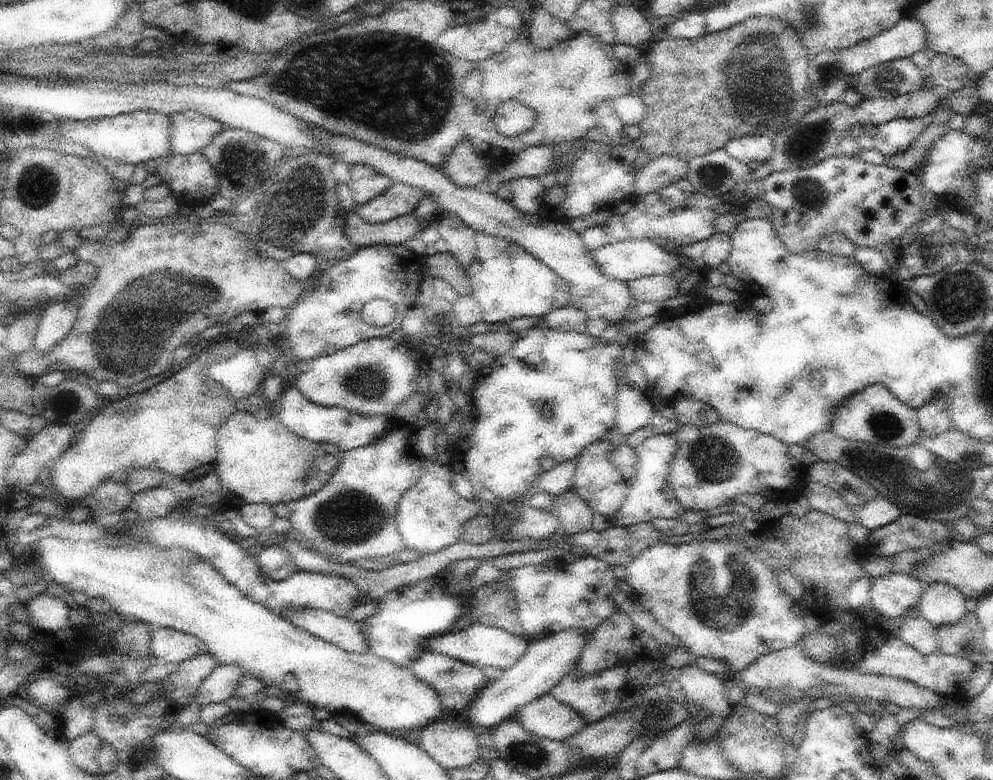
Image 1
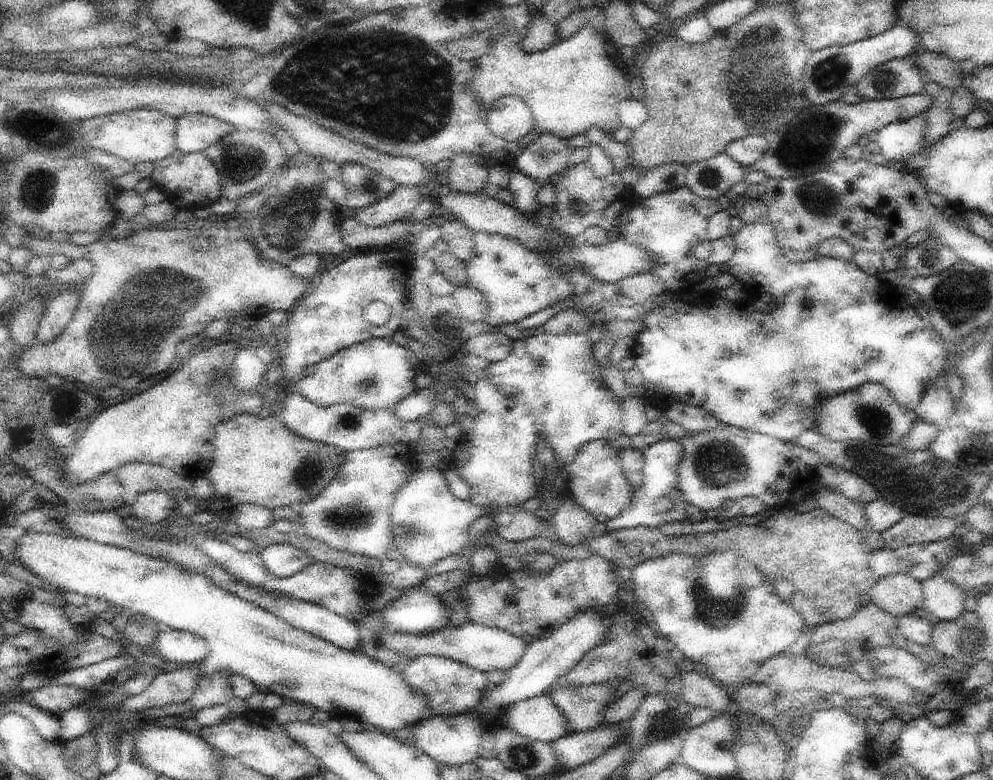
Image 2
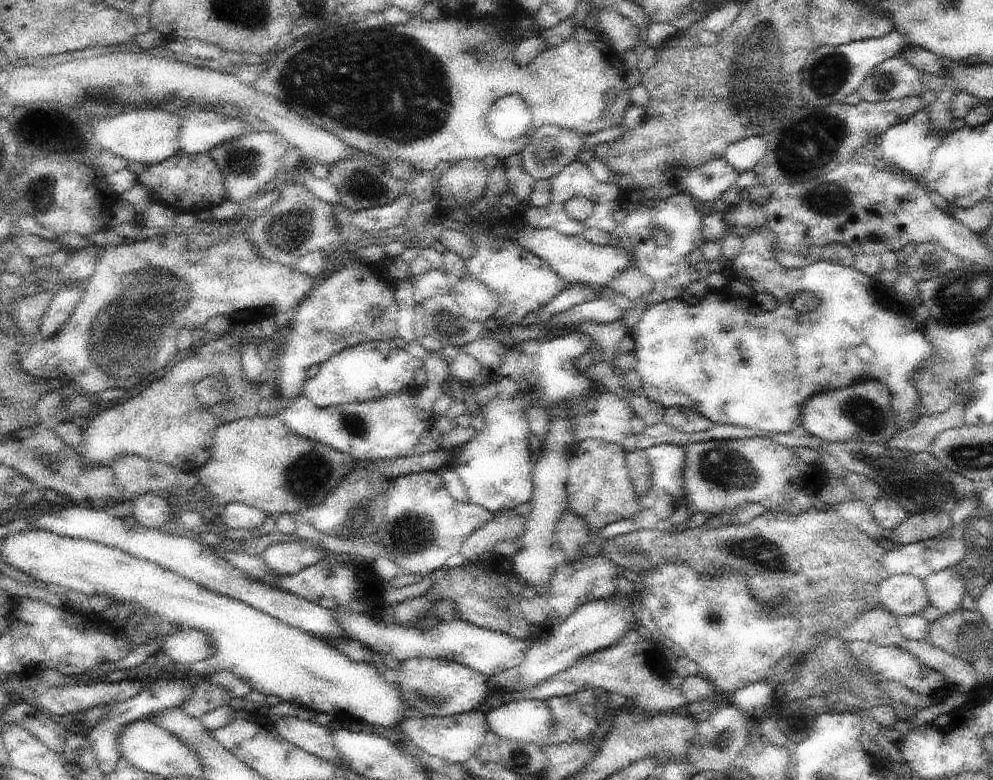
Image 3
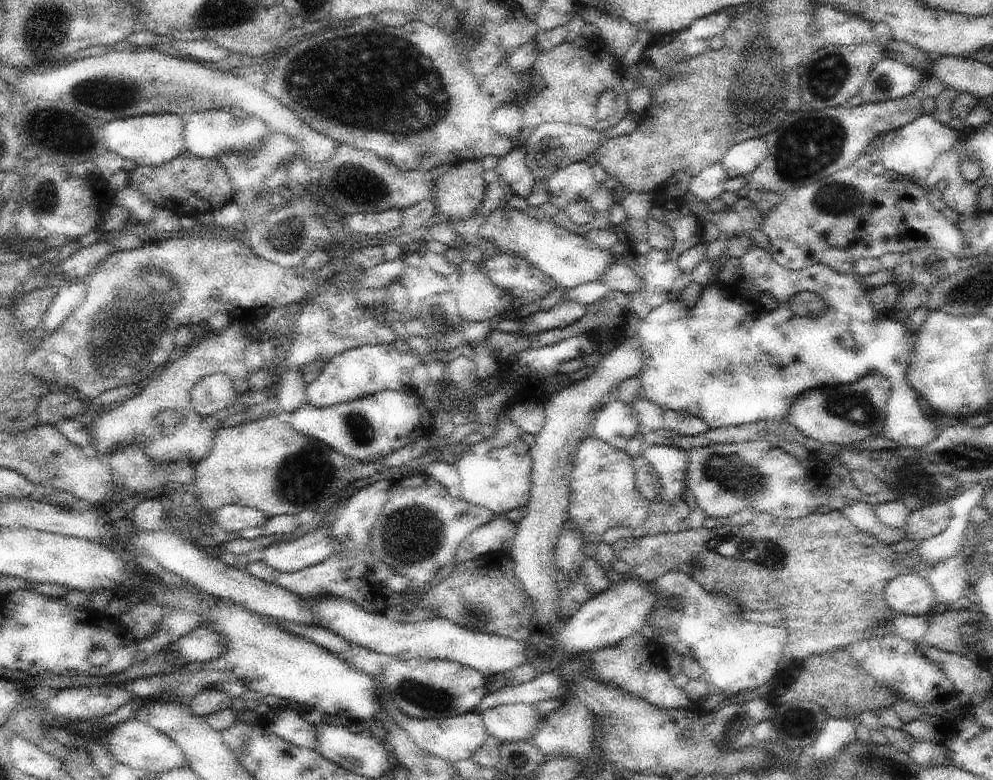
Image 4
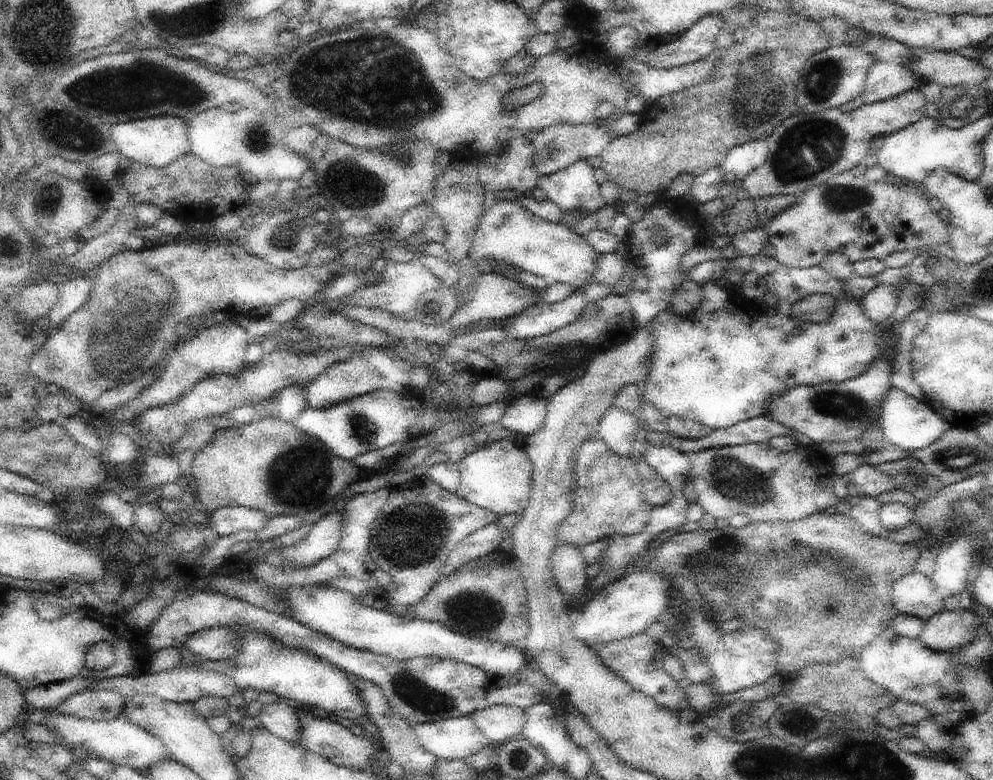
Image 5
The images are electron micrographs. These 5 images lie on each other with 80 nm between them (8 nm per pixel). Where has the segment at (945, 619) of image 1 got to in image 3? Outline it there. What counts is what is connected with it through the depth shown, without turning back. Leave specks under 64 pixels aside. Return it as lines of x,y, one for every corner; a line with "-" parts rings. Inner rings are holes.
954,566
929,574
924,579
930,605
938,607
942,615
952,614
963,606
966,596
966,579

